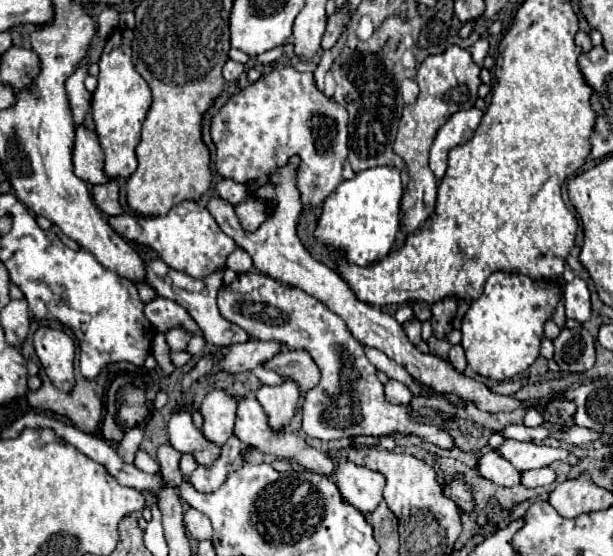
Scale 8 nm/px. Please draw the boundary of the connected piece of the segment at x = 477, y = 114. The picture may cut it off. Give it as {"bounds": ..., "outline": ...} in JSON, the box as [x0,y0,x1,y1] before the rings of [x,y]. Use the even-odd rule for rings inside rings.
{"bounds":[430,108,482,180],"outline":[[[478,108],[460,110],[452,114],[448,122],[438,130],[430,148],[430,170],[436,174],[438,180],[442,180],[446,174],[448,152],[456,146],[466,144],[474,136],[480,120],[482,120],[482,112]]]}

